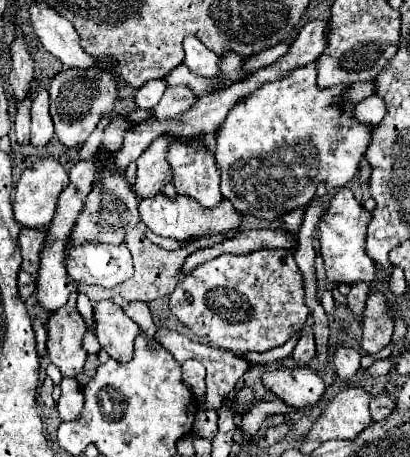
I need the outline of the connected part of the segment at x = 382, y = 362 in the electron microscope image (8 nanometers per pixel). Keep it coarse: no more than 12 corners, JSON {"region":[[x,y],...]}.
{"region":[[388,359],[375,361],[366,372],[370,375],[387,375],[391,369]]}

